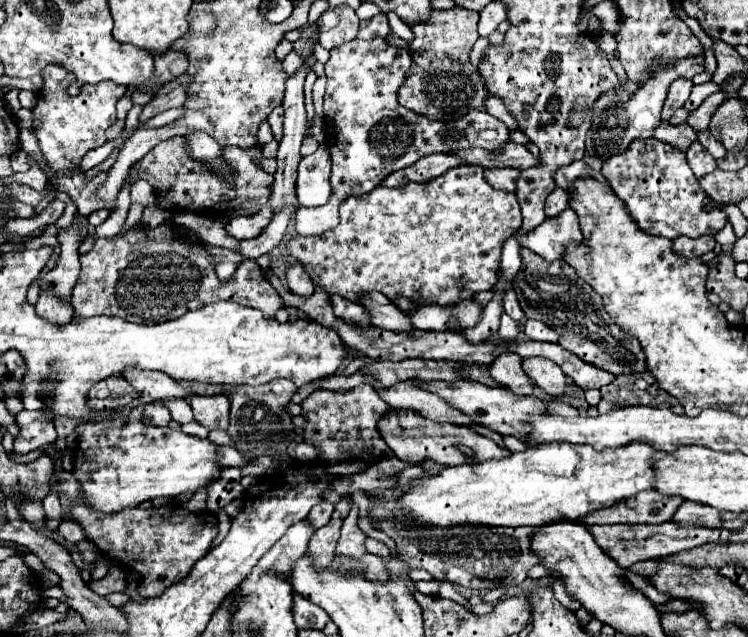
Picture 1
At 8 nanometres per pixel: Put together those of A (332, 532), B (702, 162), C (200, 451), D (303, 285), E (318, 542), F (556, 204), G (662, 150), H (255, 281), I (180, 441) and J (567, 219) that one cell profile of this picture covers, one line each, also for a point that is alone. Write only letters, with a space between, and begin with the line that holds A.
A E
B
C I
D
F
G
H
J

